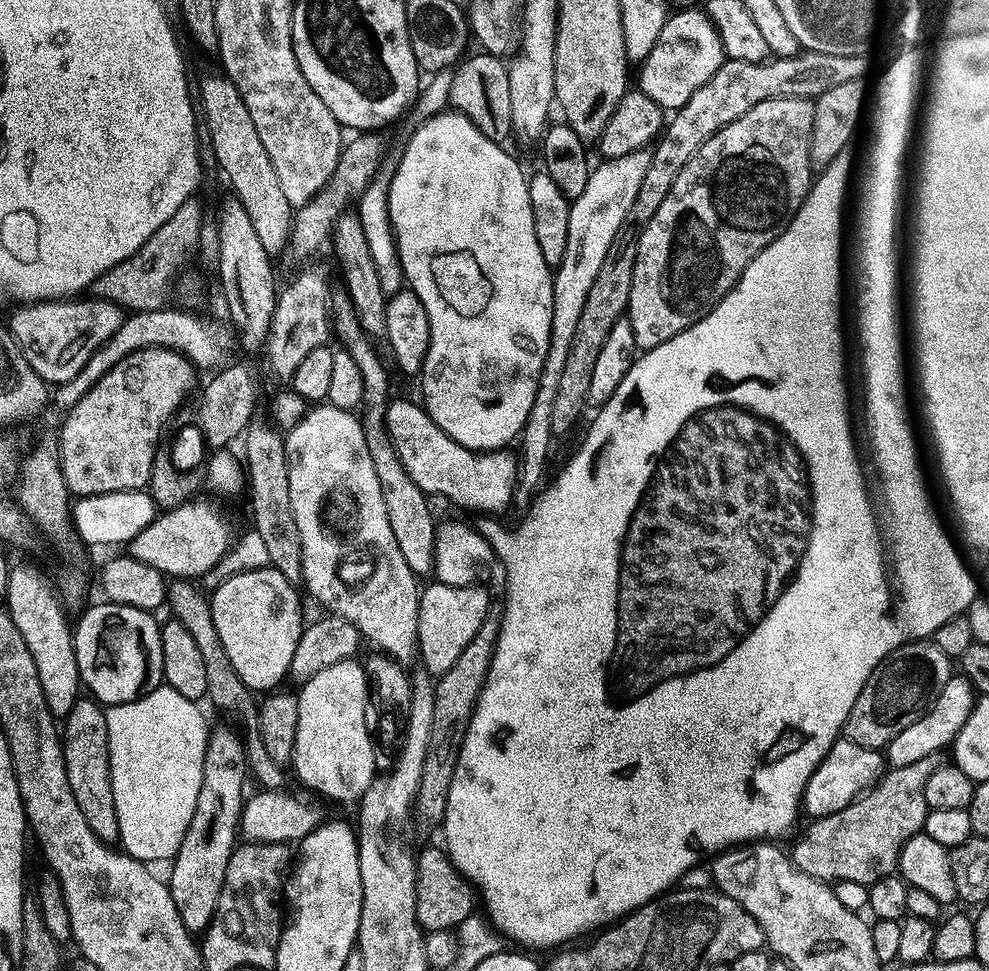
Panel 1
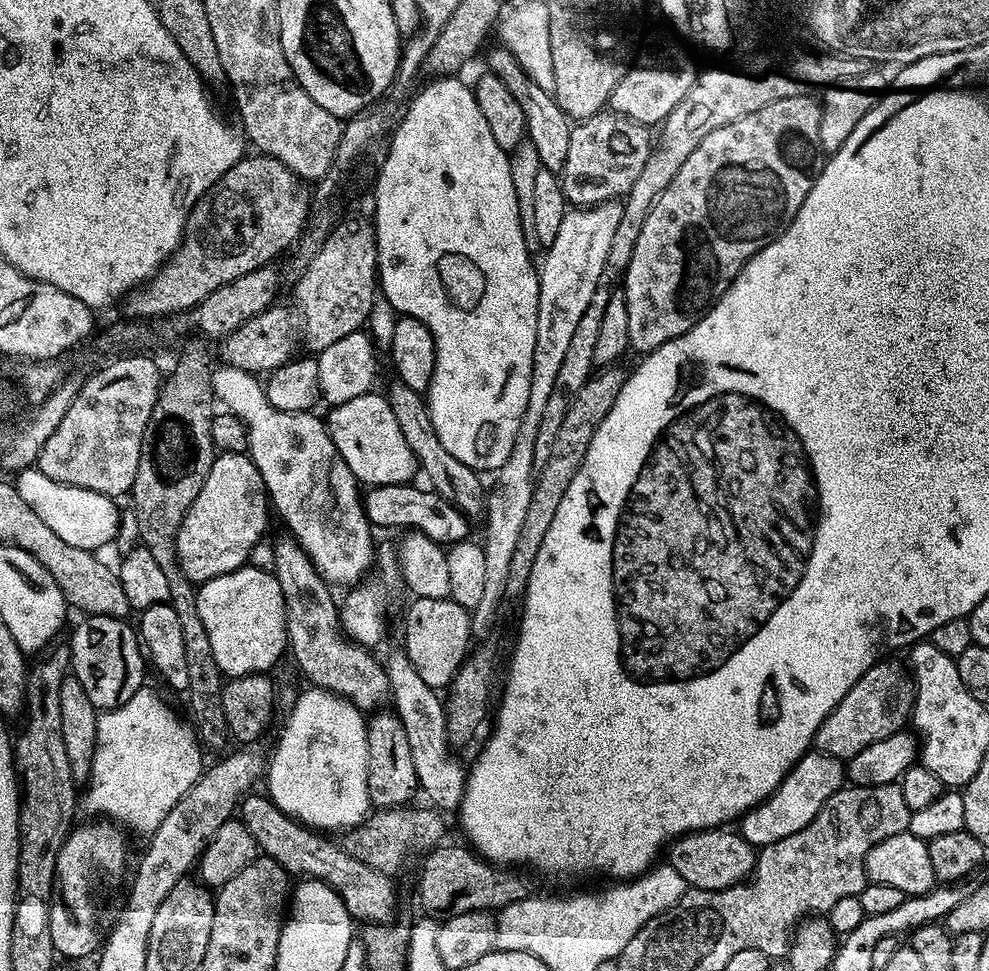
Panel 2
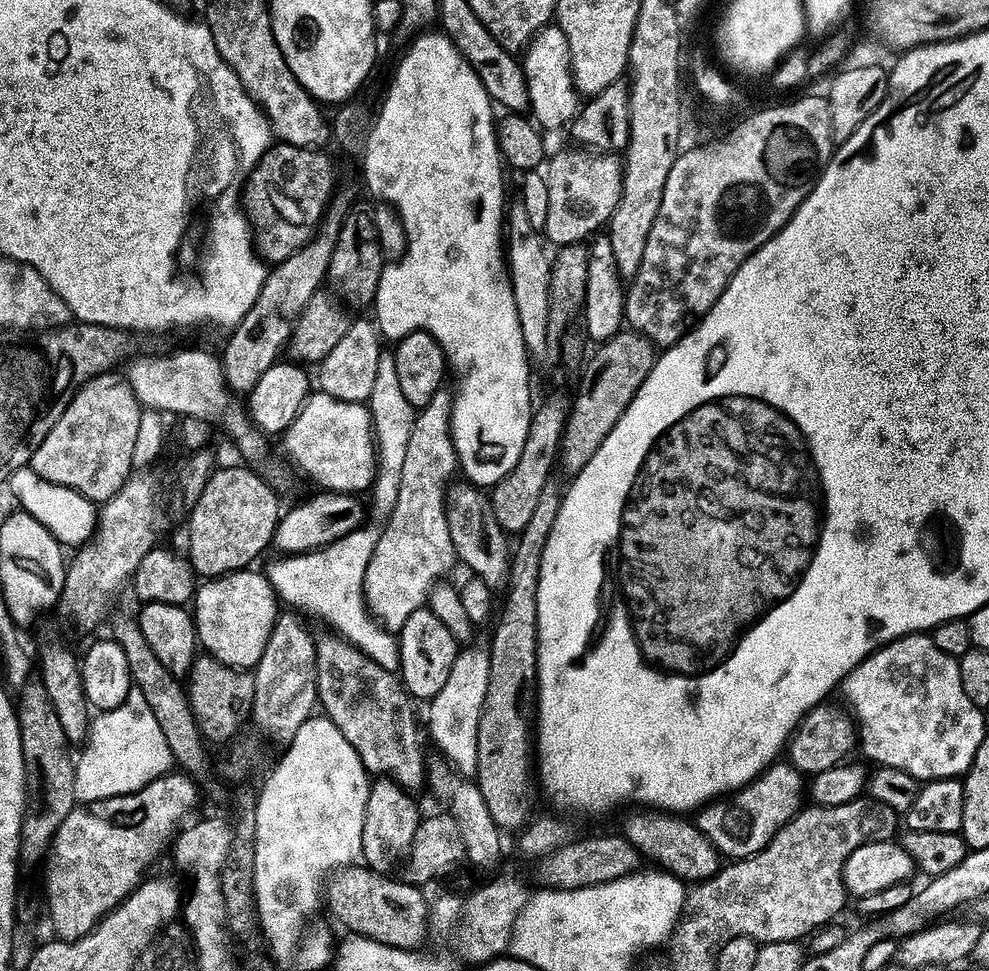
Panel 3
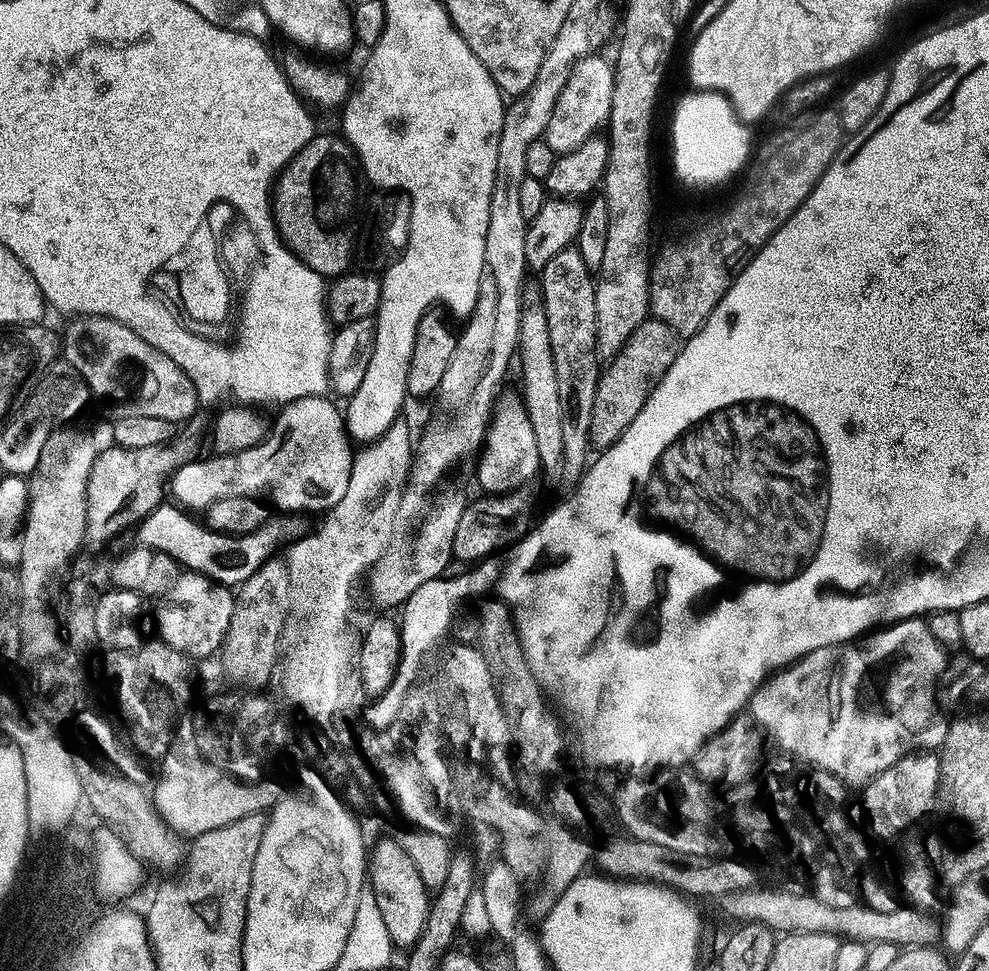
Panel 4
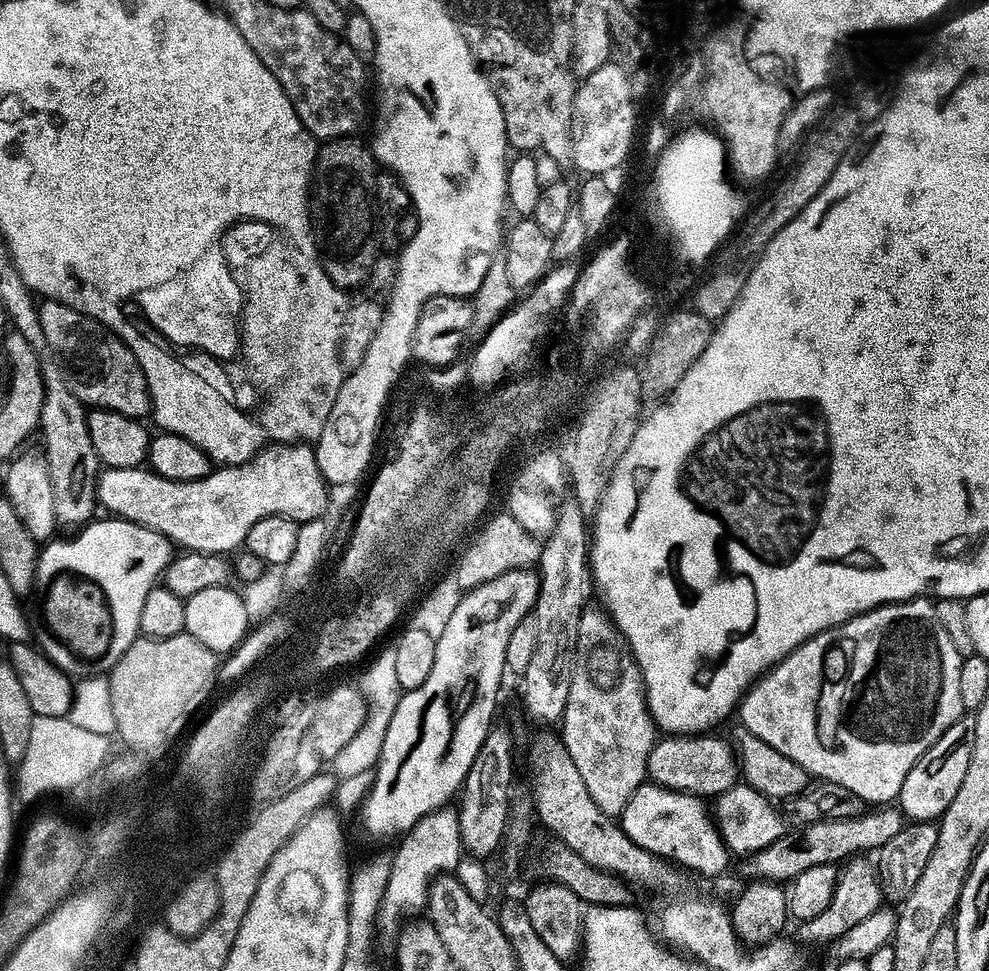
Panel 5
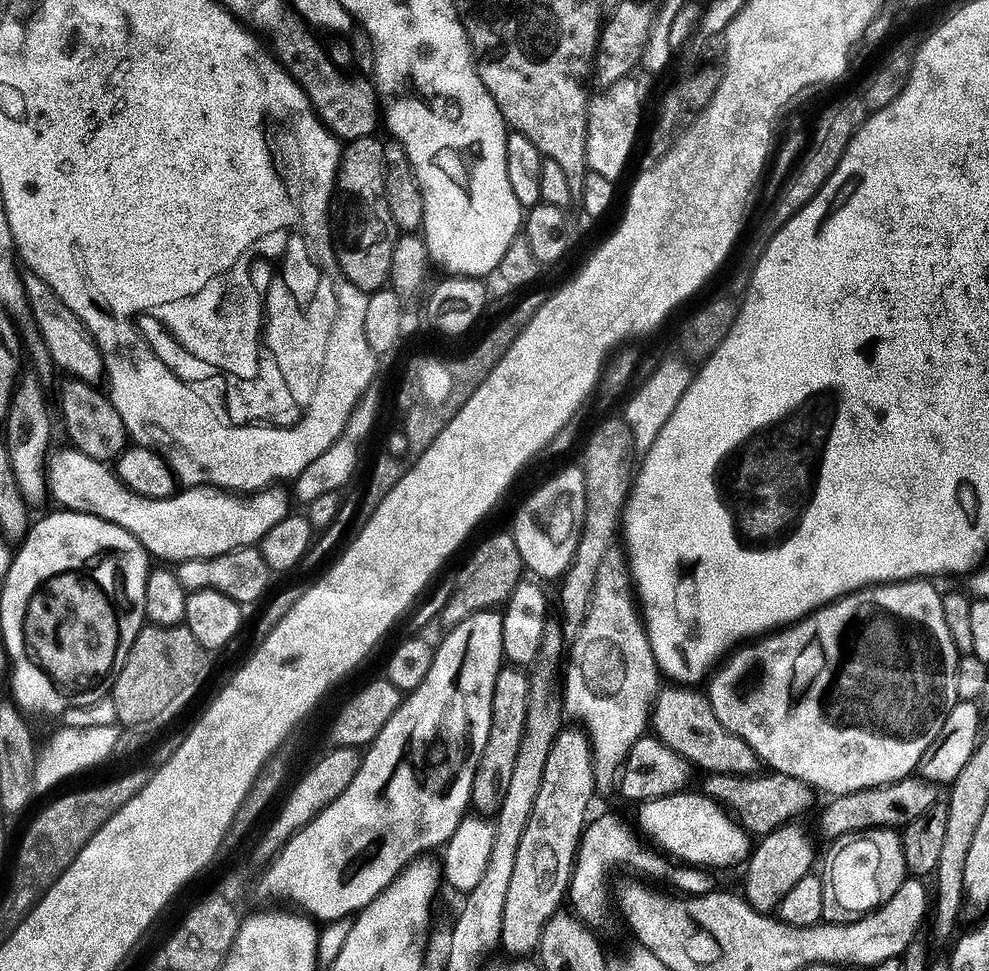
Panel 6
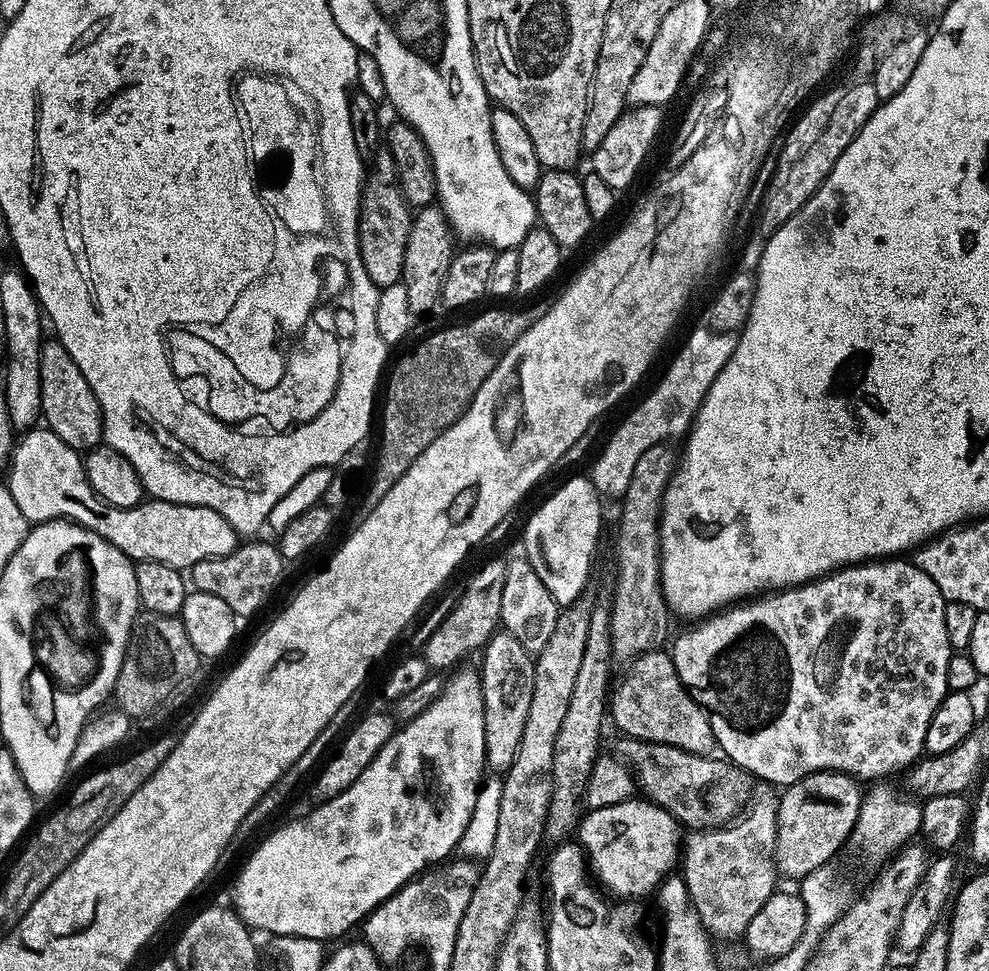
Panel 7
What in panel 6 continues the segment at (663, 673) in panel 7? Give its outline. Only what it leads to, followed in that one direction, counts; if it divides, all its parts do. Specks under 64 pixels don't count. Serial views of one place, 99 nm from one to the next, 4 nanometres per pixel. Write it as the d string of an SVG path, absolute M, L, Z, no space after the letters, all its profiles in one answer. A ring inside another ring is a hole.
M668 686L660 692L656 698L655 705L650 713L650 728L657 740L662 741L670 750L674 750L682 758L686 758L688 763L700 768L704 774L715 774L718 776L751 776L761 771L760 759L754 752L722 722L718 722L718 714L714 714L712 703L709 702L707 695L703 691L693 690L688 686Z

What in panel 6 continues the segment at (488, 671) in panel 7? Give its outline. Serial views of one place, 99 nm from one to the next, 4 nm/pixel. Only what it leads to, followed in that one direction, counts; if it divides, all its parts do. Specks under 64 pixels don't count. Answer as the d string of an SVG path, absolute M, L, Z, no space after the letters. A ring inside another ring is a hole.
M505 666L496 679L494 694L492 695L490 738L486 741L486 750L482 750L482 754L480 755L478 774L474 778L474 790L472 791L472 808L485 817L492 818L499 813L502 802L506 798L506 790L510 790L510 778L514 778L514 766L518 763L518 750L522 750L522 738L526 732L531 685L532 681L529 673L525 669L515 666Z

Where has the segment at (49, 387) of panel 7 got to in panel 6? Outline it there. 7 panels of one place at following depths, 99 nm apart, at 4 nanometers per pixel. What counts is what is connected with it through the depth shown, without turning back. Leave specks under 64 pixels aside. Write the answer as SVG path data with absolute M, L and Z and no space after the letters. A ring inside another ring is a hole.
M65 379L58 392L58 414L62 416L64 428L70 438L69 443L76 451L86 454L94 461L111 463L119 459L128 447L130 439L127 428L118 414L112 399L99 387L84 383L81 380Z

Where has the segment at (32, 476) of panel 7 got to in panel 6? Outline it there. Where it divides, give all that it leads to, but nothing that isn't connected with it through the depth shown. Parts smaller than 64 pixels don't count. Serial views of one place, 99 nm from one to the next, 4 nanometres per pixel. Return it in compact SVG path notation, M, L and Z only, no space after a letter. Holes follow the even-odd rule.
M71 446L48 457L48 491L61 509L102 518L122 526L160 562L214 558L236 549L255 547L270 529L289 516L291 497L277 486L251 496L239 496L219 488L198 487L177 491L165 500L151 500L129 490L107 463L94 461Z

